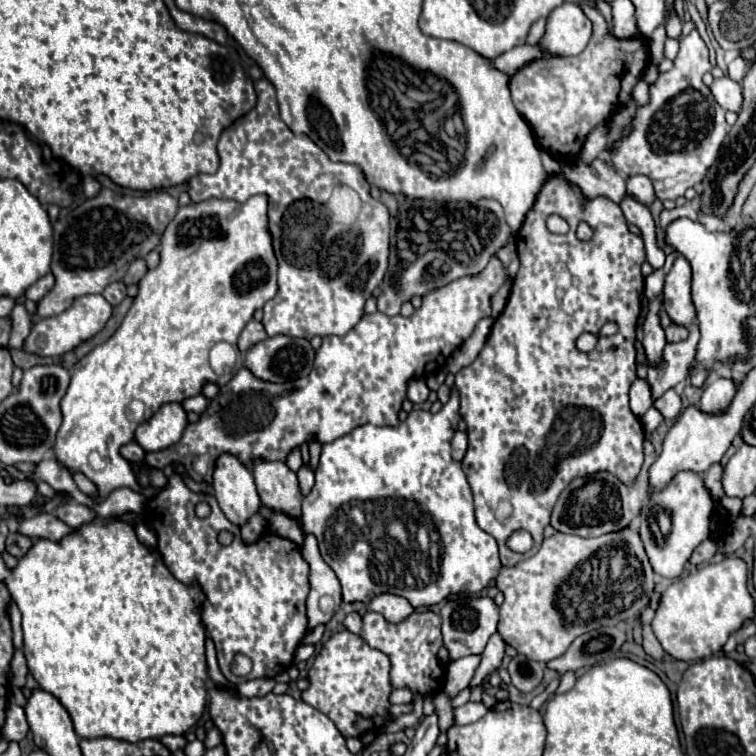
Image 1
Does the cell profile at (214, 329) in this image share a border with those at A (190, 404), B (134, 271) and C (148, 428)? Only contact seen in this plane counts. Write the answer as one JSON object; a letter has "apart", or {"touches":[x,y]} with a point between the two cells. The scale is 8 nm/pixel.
{"A":{"touches":[190,396]},"B":{"touches":[142,277]},"C":{"touches":[162,405]}}

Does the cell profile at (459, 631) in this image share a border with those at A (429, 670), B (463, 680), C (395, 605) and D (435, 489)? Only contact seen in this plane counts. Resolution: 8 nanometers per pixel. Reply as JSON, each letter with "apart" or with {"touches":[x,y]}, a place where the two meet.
{"A":{"touches":[441,630]},"B":{"touches":[465,656]},"C":"apart","D":{"touches":[462,593]}}

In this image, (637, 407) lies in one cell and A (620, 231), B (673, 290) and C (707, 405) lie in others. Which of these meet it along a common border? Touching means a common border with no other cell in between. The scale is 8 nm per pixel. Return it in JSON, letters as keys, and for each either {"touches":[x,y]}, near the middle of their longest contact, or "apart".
{"A":{"touches":[628,401]},"B":"apart","C":"apart"}

